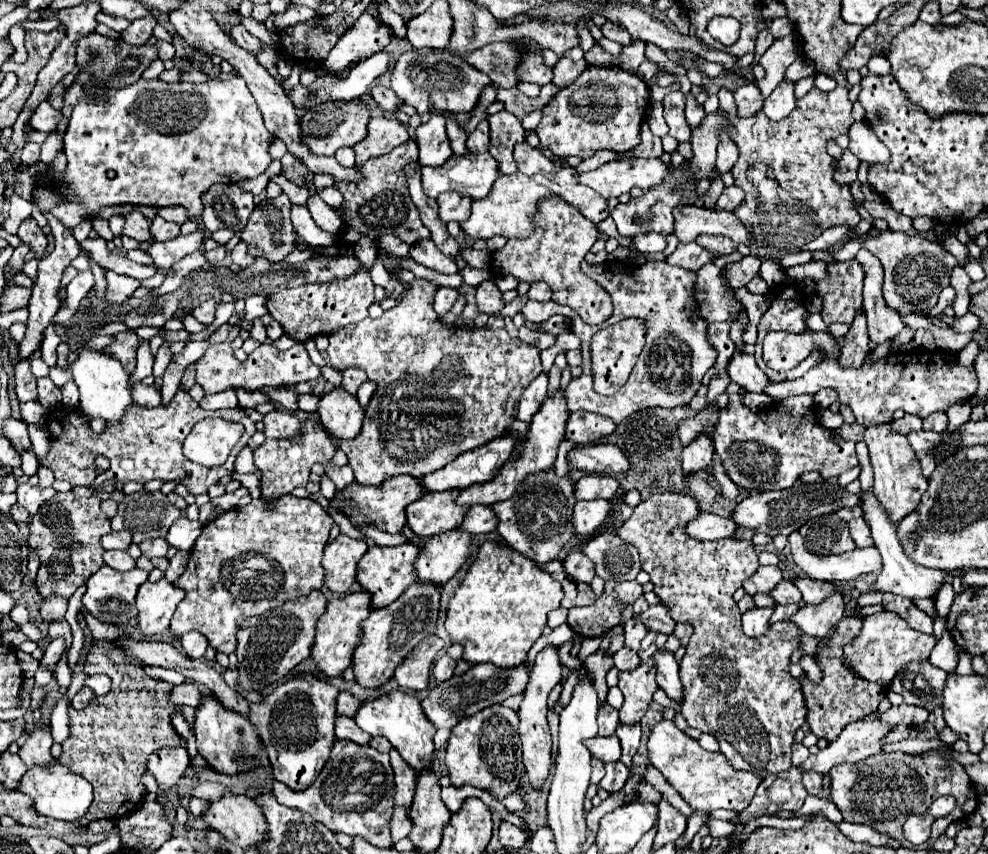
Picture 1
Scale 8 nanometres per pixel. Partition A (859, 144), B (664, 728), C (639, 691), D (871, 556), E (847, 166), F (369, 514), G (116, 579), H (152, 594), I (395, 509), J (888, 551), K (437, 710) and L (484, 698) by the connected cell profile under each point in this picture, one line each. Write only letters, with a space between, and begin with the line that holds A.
A
B
C
D
E
F I
G
H
J
K L

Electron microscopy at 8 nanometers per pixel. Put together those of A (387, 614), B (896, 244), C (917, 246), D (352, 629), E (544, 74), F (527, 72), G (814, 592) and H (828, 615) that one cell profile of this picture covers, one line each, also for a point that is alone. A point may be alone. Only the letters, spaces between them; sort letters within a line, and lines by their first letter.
A
B C
D
E F
G
H

